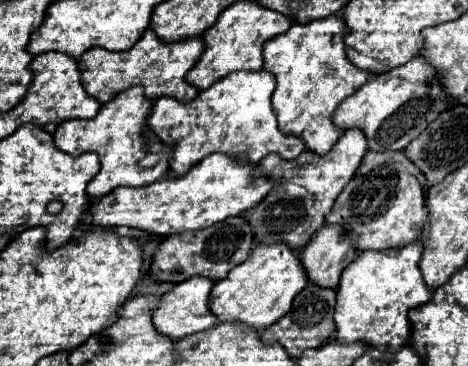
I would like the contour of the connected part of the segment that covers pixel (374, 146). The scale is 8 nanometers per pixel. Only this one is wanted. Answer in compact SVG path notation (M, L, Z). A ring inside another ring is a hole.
M414 57L406 65L370 77L356 95L350 95L336 107L332 123L344 131L360 129L368 139L370 151L402 151L428 127L428 123L448 109L446 93L438 85L436 77L434 67L430 67L422 57Z

